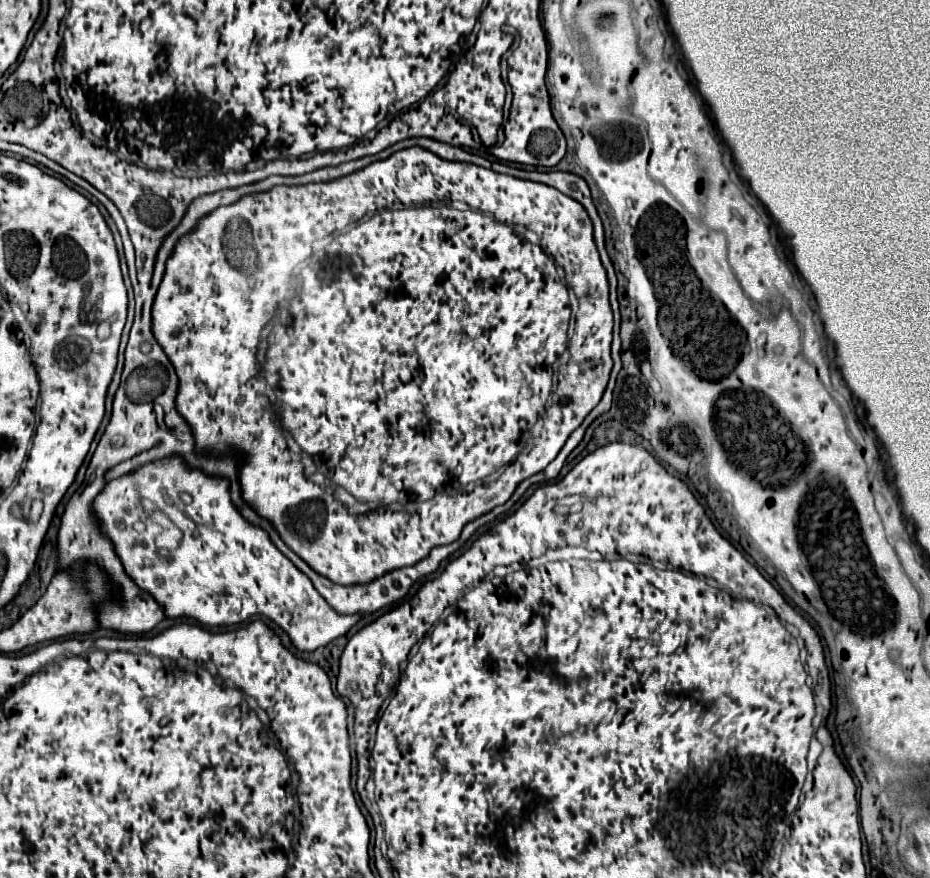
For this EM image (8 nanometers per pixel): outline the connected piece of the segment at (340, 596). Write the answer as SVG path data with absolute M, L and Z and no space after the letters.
M231 500L233 502L233 506L239 510L239 514L249 522L249 524L253 524L253 526L259 526L259 528L263 528L267 534L269 534L269 538L271 538L271 542L279 548L279 552L285 556L285 558L289 558L305 576L309 576L309 580L313 582L313 586L315 586L315 590L327 600L327 604L335 610L335 612L339 612L339 614L359 614L359 616L365 616L365 614L371 614L371 612L377 612L377 610L381 610L383 606L389 606L389 604L393 604L393 602L397 602L397 600L401 600L401 598L405 598L407 596L407 592L411 590L411 586L419 580L419 578L423 578L423 576L429 576L429 574L433 574L437 568L439 568L439 564L441 564L441 560L445 560L447 556L451 556L457 548L459 548L459 542L453 542L453 544L449 544L449 546L437 546L437 548L433 548L433 552L431 552L431 556L427 556L425 560L421 560L421 562L417 562L415 566L409 566L409 568L401 568L401 570L397 570L397 572L389 572L389 574L385 574L385 576L381 576L381 578L377 578L377 580L373 580L373 582L369 582L369 584L357 584L357 586L337 586L337 584L333 584L331 580L327 580L327 578L323 578L323 576L319 576L317 572L313 572L311 568L309 568L309 564L305 564L295 552L291 552L287 546L285 546L285 542L279 538L279 534L271 528L271 524L267 522L267 520L263 520L261 516L257 516L255 512L251 512L249 510L249 506L243 506L243 510L237 506L237 502L235 500Z

